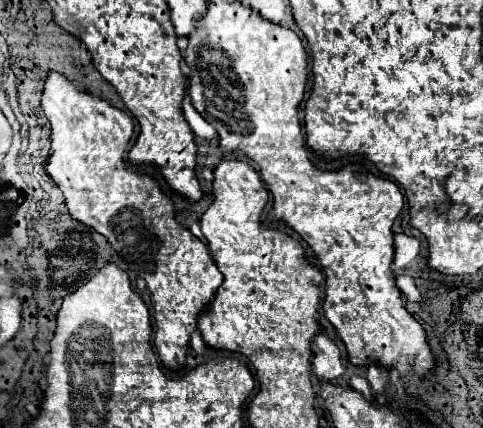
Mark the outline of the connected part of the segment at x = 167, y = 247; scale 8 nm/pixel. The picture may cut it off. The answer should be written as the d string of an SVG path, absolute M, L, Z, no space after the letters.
M57 72L49 74L45 82L41 108L53 126L47 174L65 194L69 214L85 226L91 226L93 230L103 234L113 250L129 264L129 268L133 268L137 276L147 282L147 290L153 298L153 318L157 326L153 344L157 348L159 360L167 370L181 370L185 366L191 334L197 330L199 314L207 310L217 288L223 282L219 268L215 266L205 244L175 222L173 202L161 192L159 184L153 178L137 174L131 166L123 164L123 142L129 142L133 134L133 122L123 110L117 110L105 100L95 98L87 92L79 92L65 76Z

